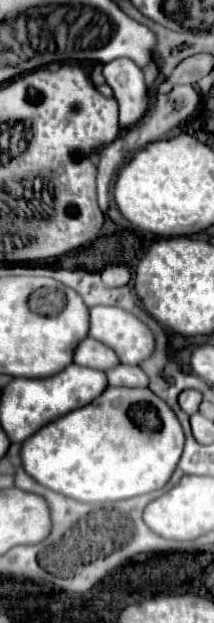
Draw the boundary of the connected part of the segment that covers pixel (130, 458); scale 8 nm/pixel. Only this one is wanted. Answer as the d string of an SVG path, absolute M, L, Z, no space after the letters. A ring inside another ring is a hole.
M107 387L89 405L51 421L31 435L21 447L21 459L25 471L47 489L81 503L113 503L163 489L179 463L183 443L185 435L179 419L163 399L155 397L149 389ZM135 401L151 401L159 409L163 425L149 403L135 405ZM127 405L133 405L129 415L139 429L159 429L159 433L139 433L127 421Z

